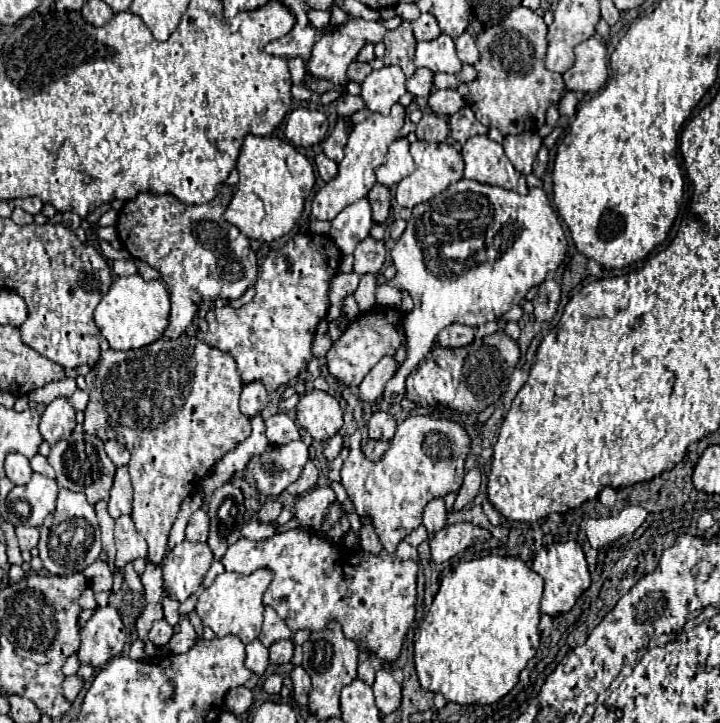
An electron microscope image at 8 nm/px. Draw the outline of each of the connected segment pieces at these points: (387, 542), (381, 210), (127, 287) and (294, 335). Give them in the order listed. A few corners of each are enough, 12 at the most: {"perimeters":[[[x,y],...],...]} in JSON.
{"perimeters":[[[409,415],[379,461],[349,437],[341,485],[387,553],[459,493],[471,439]],[[375,183],[369,191],[373,221],[385,223],[389,215],[389,189]],[[139,273],[117,277],[95,307],[111,349],[157,341],[169,291]],[[295,235],[255,297],[215,309],[209,345],[267,391],[313,359],[341,251]]]}

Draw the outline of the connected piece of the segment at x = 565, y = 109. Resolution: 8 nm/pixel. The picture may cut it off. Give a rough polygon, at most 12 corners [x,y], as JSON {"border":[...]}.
{"border":[[567,91],[559,101],[559,113],[569,119],[577,113],[577,97]]}

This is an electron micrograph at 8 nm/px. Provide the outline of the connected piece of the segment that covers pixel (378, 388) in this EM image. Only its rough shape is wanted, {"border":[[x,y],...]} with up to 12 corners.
{"border":[[383,357],[359,385],[363,401],[375,401],[397,371],[395,357]]}

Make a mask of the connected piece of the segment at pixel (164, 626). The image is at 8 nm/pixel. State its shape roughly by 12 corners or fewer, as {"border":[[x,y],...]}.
{"border":[[165,619],[155,621],[149,639],[157,647],[167,645],[173,627]]}

